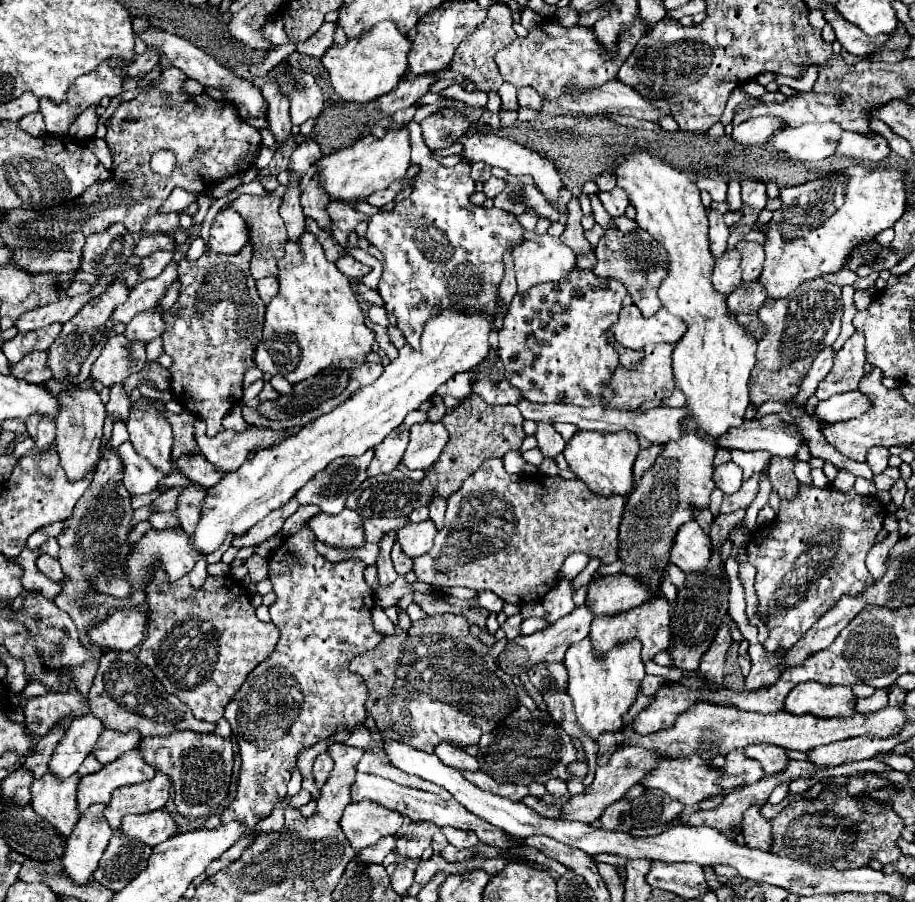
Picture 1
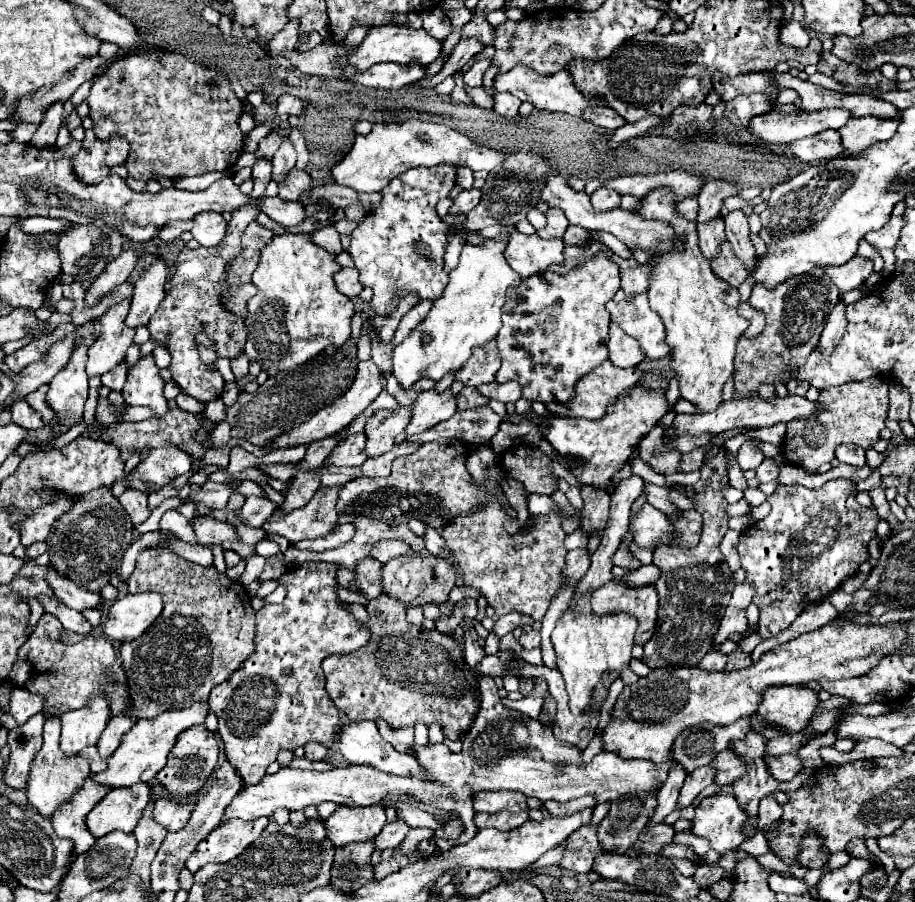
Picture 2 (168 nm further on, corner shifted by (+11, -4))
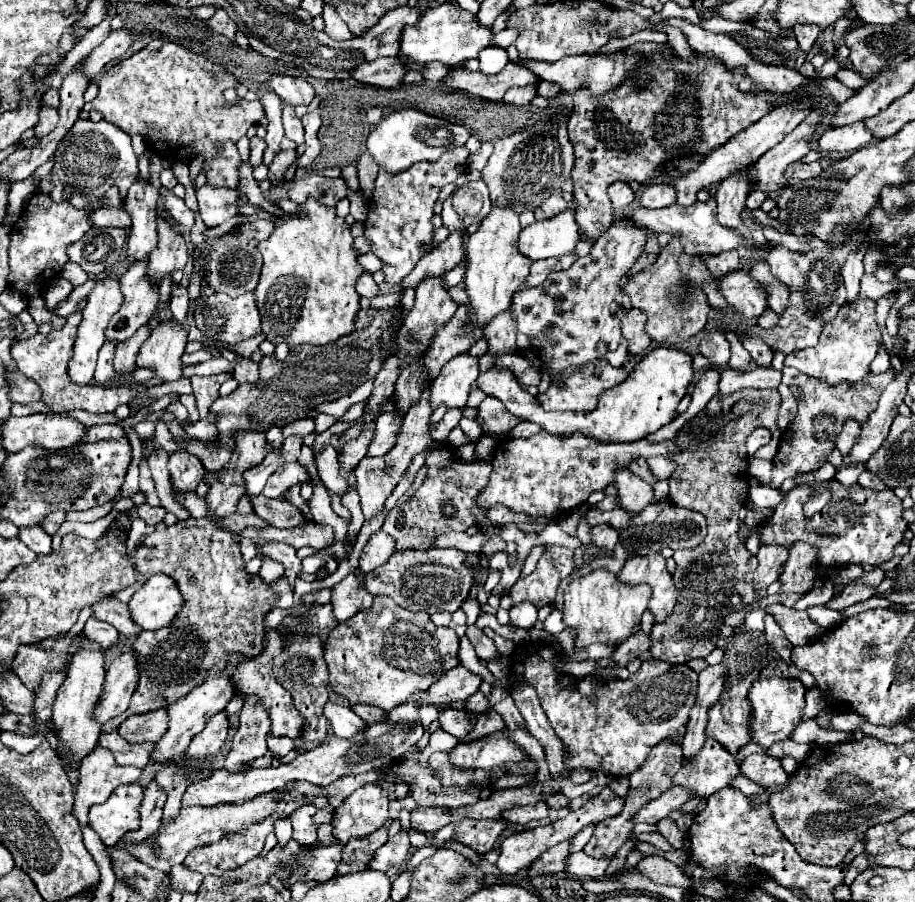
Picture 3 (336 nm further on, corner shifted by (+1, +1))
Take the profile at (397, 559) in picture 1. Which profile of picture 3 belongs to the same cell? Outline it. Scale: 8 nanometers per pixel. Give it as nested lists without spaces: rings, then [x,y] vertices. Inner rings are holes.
[[[348,574],[340,584],[336,584],[332,588],[332,610],[334,610],[334,618],[338,622],[344,622],[348,618],[352,618],[356,612],[370,608],[372,604],[372,596],[368,596],[364,584],[358,582],[358,578],[354,574]]]

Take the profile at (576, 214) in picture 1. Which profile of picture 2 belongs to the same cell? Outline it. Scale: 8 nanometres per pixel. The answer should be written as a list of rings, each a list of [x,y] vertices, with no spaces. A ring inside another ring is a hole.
[[[548,209],[546,219],[548,219],[548,225],[544,229],[540,229],[538,235],[542,239],[562,239],[568,229],[568,219],[566,219],[564,211],[562,209]]]

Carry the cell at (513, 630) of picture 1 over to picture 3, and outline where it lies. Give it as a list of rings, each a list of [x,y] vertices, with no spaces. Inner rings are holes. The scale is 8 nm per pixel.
[[[522,602],[510,608],[510,624],[516,628],[532,628],[536,622],[536,606],[530,602]]]

